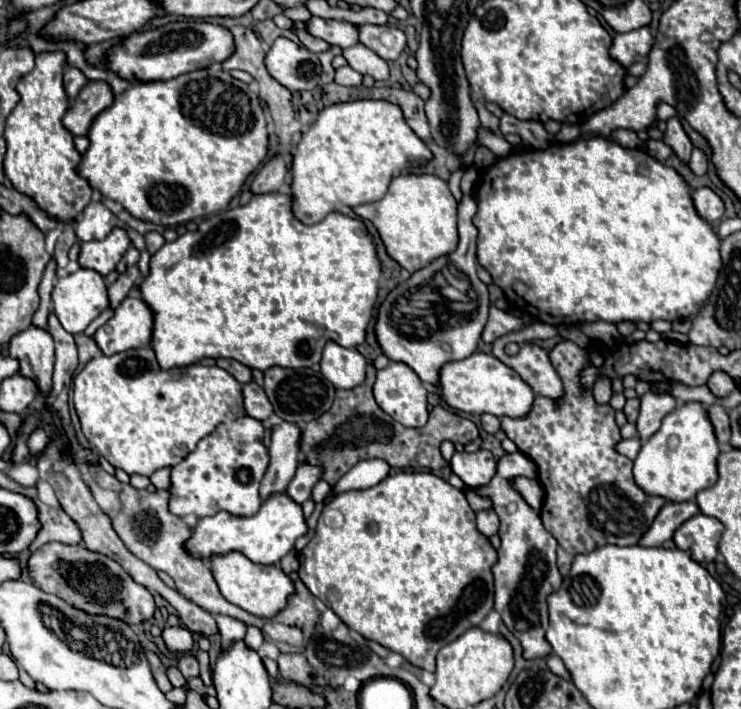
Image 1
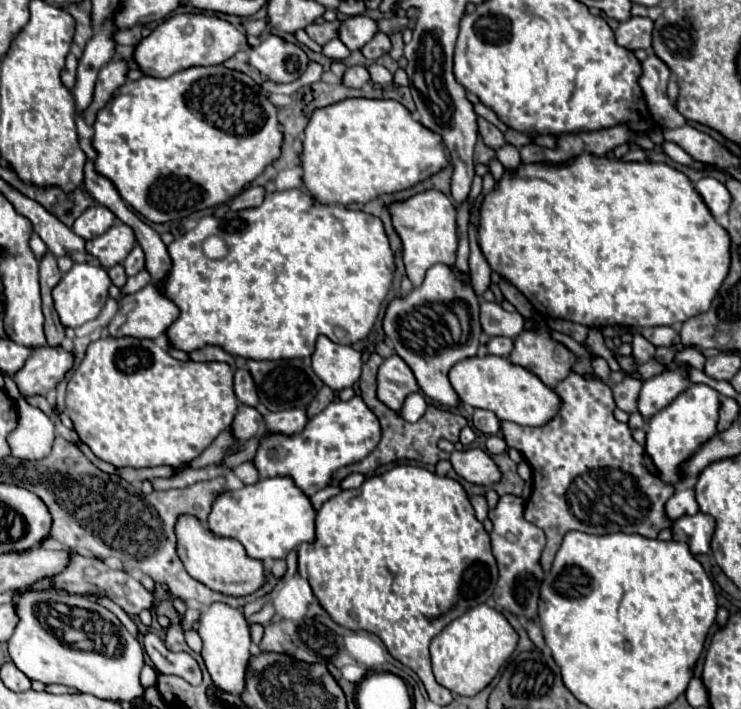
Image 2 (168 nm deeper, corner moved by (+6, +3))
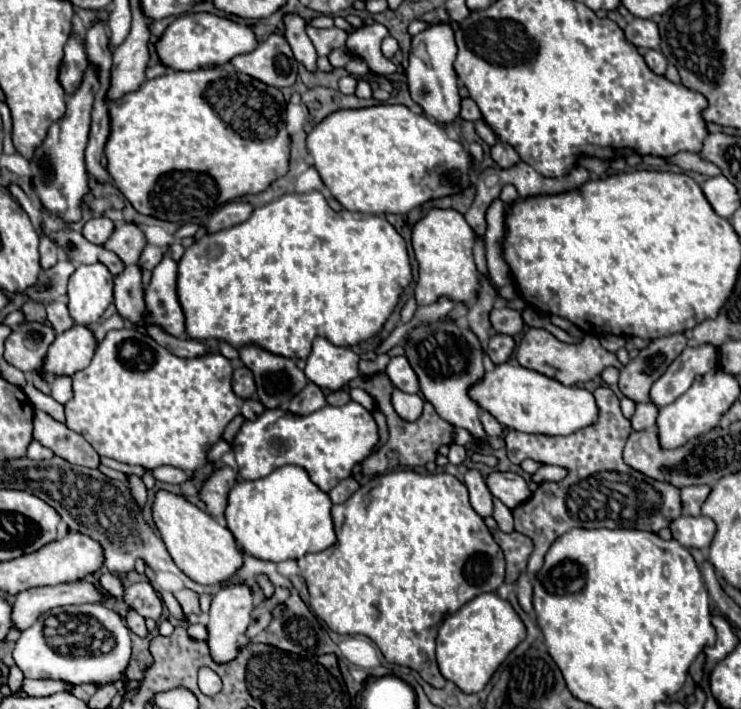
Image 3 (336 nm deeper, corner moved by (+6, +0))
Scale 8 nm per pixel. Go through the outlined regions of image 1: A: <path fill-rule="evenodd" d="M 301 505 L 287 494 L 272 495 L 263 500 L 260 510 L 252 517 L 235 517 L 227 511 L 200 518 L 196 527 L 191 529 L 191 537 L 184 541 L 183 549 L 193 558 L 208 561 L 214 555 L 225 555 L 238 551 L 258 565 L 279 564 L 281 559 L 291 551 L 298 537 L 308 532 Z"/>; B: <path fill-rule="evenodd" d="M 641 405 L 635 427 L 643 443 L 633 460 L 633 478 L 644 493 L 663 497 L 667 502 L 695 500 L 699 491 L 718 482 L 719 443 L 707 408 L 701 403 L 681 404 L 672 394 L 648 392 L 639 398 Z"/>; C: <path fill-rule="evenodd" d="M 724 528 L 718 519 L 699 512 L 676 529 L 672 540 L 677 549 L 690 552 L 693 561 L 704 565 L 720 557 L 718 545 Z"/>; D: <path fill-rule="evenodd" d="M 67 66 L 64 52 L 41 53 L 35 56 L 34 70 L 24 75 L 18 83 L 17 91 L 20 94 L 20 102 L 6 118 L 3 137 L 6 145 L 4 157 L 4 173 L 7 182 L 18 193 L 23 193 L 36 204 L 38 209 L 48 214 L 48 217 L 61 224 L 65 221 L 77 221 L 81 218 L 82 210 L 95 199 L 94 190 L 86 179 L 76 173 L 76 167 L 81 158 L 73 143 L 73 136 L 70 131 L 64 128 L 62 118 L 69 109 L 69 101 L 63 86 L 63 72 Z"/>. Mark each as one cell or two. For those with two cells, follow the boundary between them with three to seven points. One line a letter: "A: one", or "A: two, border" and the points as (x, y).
A: one
B: two, border (680, 403), (661, 421), (660, 426), (642, 442)
C: one
D: one

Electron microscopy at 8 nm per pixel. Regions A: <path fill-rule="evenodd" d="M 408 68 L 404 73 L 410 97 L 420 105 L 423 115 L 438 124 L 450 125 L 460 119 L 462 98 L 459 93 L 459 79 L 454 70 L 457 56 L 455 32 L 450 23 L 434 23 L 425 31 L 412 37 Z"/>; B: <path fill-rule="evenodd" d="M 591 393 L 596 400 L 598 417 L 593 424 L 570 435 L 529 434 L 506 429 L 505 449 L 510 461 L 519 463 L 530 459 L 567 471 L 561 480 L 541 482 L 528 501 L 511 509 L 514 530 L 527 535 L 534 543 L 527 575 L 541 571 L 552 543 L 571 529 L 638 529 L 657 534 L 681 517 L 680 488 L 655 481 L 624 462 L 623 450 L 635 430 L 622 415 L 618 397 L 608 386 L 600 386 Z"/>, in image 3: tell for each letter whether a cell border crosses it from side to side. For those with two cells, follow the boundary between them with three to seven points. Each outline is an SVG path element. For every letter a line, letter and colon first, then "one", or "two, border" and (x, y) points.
A: one
B: one

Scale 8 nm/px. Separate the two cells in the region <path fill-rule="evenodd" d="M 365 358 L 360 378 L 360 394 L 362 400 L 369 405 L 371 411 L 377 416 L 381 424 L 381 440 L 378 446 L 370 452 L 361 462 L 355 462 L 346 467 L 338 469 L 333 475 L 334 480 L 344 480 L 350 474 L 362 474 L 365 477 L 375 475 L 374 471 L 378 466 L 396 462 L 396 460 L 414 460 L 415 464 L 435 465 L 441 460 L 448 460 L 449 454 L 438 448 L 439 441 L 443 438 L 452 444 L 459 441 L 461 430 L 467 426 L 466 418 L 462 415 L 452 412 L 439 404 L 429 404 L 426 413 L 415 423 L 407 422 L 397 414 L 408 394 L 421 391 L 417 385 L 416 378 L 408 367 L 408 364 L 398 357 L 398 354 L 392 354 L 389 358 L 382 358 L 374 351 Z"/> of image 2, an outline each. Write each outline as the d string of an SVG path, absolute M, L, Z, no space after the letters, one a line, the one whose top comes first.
M376 351L368 354L368 357L370 358L366 356L361 369L362 378L360 378L359 388L362 400L364 400L366 405L369 405L370 410L373 411L378 421L380 421L381 440L378 446L364 460L338 469L333 475L333 479L341 481L350 474L355 473L369 477L375 475L374 471L376 471L378 466L384 466L384 464L390 464L390 462L396 462L396 460L414 460L415 464L426 464L427 466L435 465L441 460L448 460L449 454L438 448L438 443L443 438L452 444L456 444L459 441L458 437L461 430L467 426L466 418L454 411L452 412L447 407L439 404L429 404L426 413L423 414L420 420L417 420L415 423L403 420L396 411L388 408L377 396L377 372L385 359L379 356Z
M392 354L382 361L377 372L377 396L391 410L399 412L408 394L421 391L408 364Z

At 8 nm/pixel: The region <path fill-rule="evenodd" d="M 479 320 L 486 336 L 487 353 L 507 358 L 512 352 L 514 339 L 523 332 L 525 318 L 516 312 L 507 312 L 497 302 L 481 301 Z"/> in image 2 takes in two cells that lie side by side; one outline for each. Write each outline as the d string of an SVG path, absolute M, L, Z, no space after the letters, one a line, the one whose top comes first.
M481 301L479 305L479 320L486 338L506 336L517 338L523 332L525 318L516 312L507 312L497 302Z
M495 336L487 338L486 342L487 353L494 356L502 356L507 358L512 352L514 339L506 336Z

